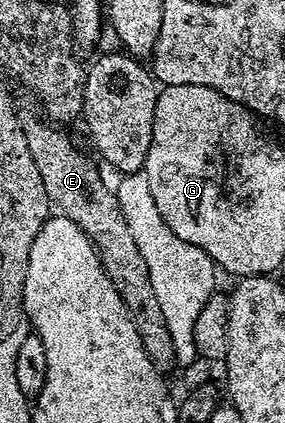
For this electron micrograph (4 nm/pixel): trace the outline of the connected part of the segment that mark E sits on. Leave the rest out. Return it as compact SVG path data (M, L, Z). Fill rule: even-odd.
M34 117L25 118L22 121L22 130L28 139L28 151L32 151L32 159L36 159L40 179L44 182L45 194L61 216L72 219L93 242L105 273L112 280L117 294L124 300L129 317L136 326L137 334L140 335L140 341L144 351L148 352L148 357L160 371L172 369L175 366L172 337L168 332L164 315L161 314L160 303L153 293L152 281L148 276L144 257L140 255L140 249L132 239L131 231L128 230L128 223L124 221L123 212L118 208L117 194L104 185L89 155L81 153L70 142L68 134L61 133L58 130L61 128L45 120L42 121L37 121Z

